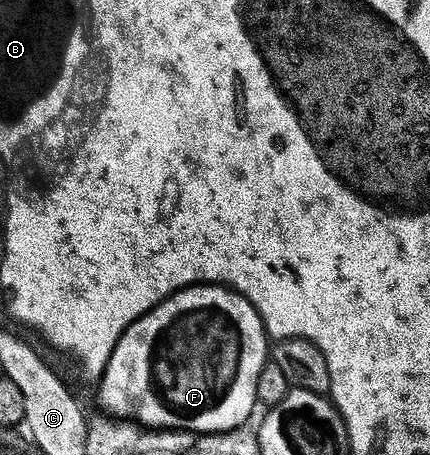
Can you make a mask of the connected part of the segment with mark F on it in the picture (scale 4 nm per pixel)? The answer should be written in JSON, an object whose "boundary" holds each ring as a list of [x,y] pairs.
{"boundary":[[[195,284],[187,288],[180,288],[171,293],[165,300],[160,300],[147,314],[143,314],[119,338],[115,350],[111,350],[111,358],[107,362],[104,372],[99,377],[101,385],[97,388],[97,400],[104,411],[114,418],[132,418],[136,423],[150,430],[180,430],[182,432],[230,432],[232,428],[242,427],[245,419],[252,414],[253,408],[258,407],[255,394],[255,378],[259,378],[259,370],[263,370],[267,353],[271,344],[255,306],[247,302],[231,288],[219,284]]]}

